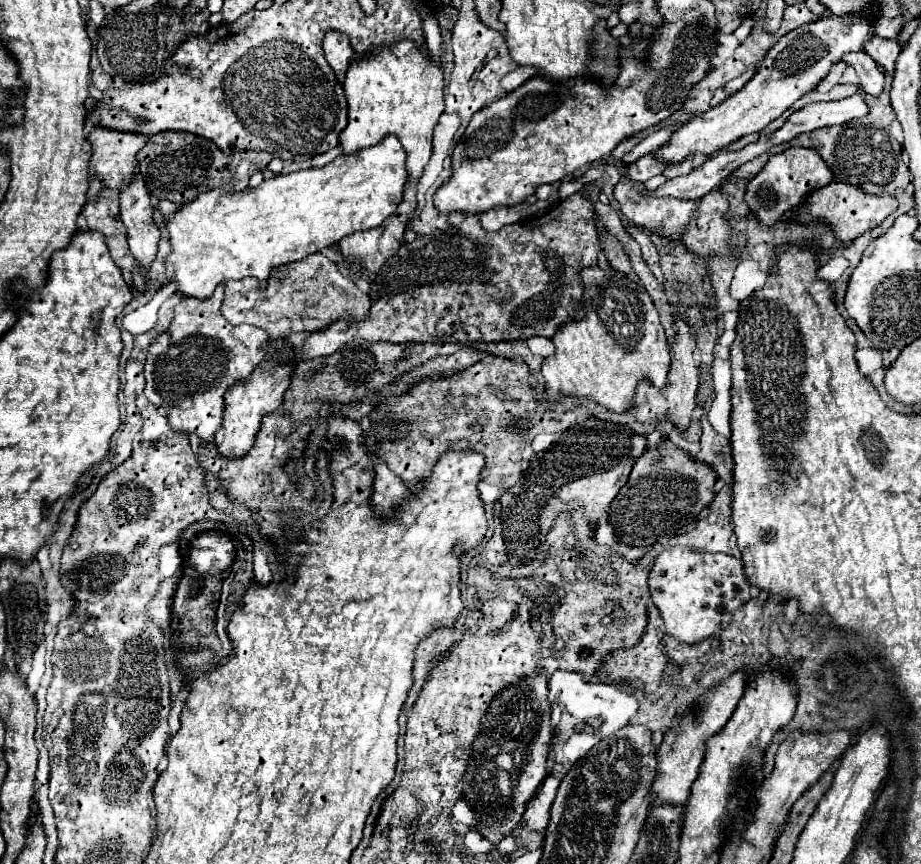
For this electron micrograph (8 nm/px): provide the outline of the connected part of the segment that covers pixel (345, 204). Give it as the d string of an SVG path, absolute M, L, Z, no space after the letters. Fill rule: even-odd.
M390 135L374 147L360 149L352 155L342 153L320 169L310 167L288 175L276 175L274 179L262 181L256 189L246 189L240 193L210 189L202 193L198 199L186 203L166 221L172 243L172 253L168 255L166 263L174 265L174 281L178 283L178 291L182 291L186 297L206 299L216 289L216 285L228 279L238 281L250 275L256 277L262 287L266 287L274 267L300 261L310 253L318 253L324 247L336 245L342 237L356 231L378 227L396 211L398 203L402 201L402 193L408 181L404 161L404 147L394 135Z

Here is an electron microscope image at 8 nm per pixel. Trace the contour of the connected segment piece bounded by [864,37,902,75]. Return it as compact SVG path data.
M870 37L870 41L866 41L864 45L864 51L890 75L894 75L894 63L896 63L900 49L902 47L896 41L882 39L882 37Z

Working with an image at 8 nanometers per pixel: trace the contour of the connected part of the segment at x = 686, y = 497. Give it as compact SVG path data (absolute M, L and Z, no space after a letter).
M670 439L658 443L654 449L648 449L642 453L642 457L638 457L628 483L620 489L618 497L612 501L608 517L614 527L614 535L626 545L652 545L666 535L674 535L680 527L694 523L702 513L702 509L706 509L714 501L714 483L716 473L710 465L696 461L684 449L676 447Z

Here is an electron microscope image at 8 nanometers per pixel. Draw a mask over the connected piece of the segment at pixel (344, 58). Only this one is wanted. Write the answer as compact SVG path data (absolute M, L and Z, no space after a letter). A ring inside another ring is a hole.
M328 31L324 35L324 41L322 41L322 49L324 49L324 55L326 55L326 61L330 63L330 67L334 69L334 73L338 77L344 77L348 65L350 65L350 59L354 57L354 51L350 47L350 39L348 35L340 33L340 31Z

